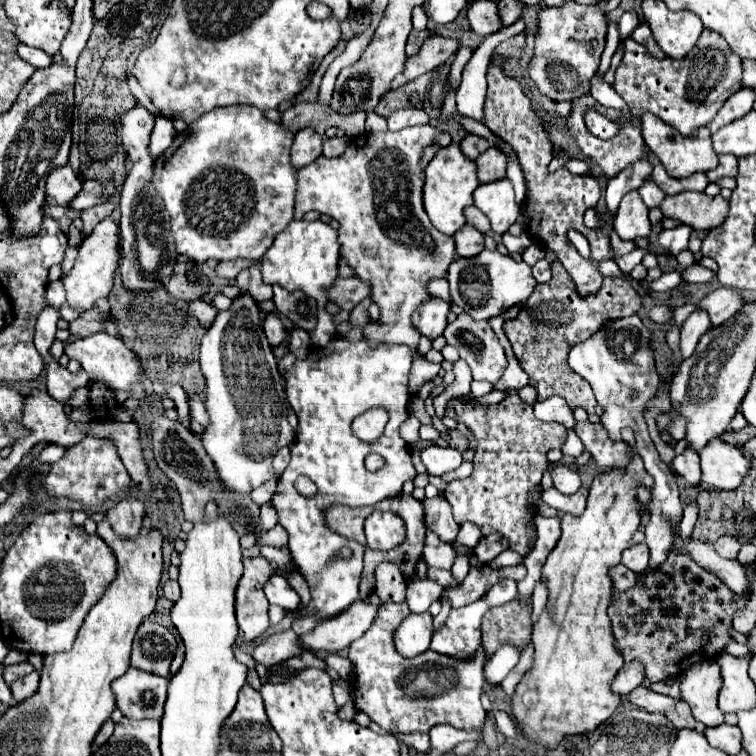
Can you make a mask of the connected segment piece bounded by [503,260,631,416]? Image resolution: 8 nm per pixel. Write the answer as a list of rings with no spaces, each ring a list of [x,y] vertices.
[[[555,260],[551,264],[553,278],[547,284],[537,284],[529,300],[523,304],[517,318],[507,320],[503,330],[513,346],[513,352],[521,364],[521,368],[529,374],[529,384],[537,388],[537,400],[545,400],[549,396],[561,396],[571,410],[585,408],[587,414],[603,414],[599,408],[591,386],[573,372],[567,364],[569,350],[583,342],[585,336],[595,332],[605,320],[631,316],[631,282],[625,278],[605,278],[603,286],[595,294],[581,296],[577,294],[575,282]]]

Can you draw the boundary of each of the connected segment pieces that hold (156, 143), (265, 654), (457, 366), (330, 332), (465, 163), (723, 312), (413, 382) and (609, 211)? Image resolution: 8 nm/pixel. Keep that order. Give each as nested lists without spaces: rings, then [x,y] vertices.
[[[157,118],[155,120],[155,128],[151,132],[151,144],[149,144],[149,154],[153,158],[157,158],[171,142],[173,142],[173,136],[175,136],[175,128],[173,128],[173,122],[171,120],[165,120],[165,118]]]
[[[285,630],[279,634],[271,634],[265,640],[261,640],[255,650],[253,650],[253,660],[257,664],[263,664],[267,668],[285,662],[287,658],[299,656],[301,652],[305,652],[305,648],[299,642],[299,636],[293,630]]]
[[[457,360],[457,362],[453,364],[453,374],[455,374],[453,384],[447,386],[447,388],[433,400],[433,406],[435,406],[439,418],[443,416],[445,406],[447,406],[449,402],[453,402],[453,400],[457,400],[457,398],[461,398],[461,396],[467,396],[467,394],[471,392],[471,382],[473,382],[473,378],[471,378],[471,370],[467,368],[467,364],[465,364],[463,360]]]
[[[293,220],[283,232],[275,236],[273,246],[265,252],[261,260],[261,272],[263,280],[267,284],[281,284],[283,288],[291,290],[303,290],[307,296],[313,296],[319,304],[317,310],[317,328],[311,332],[313,346],[323,346],[335,336],[335,324],[333,316],[325,312],[327,304],[327,290],[337,278],[337,264],[339,264],[339,242],[337,242],[337,230],[333,230],[329,224],[315,220]]]
[[[451,144],[441,148],[435,158],[429,162],[427,170],[425,170],[425,186],[423,186],[423,204],[425,204],[425,212],[431,220],[431,224],[447,234],[453,236],[459,228],[465,226],[465,214],[463,208],[473,204],[473,190],[479,186],[477,182],[477,170],[475,170],[475,162],[467,160],[461,150],[459,144]]]
[[[725,286],[713,290],[711,294],[707,294],[697,304],[697,308],[703,308],[705,312],[709,312],[709,318],[711,318],[713,326],[723,324],[725,320],[729,320],[743,306],[745,306],[745,300],[741,298],[741,294],[737,290],[725,288]]]
[[[417,356],[409,374],[409,396],[415,396],[427,380],[433,380],[439,374],[439,370],[441,370],[439,364],[431,364],[421,356]]]
[[[641,160],[637,164],[627,166],[623,172],[619,172],[619,176],[615,176],[615,180],[609,180],[607,190],[605,190],[605,216],[613,218],[617,212],[617,206],[621,202],[621,198],[625,194],[629,194],[631,190],[637,190],[651,174],[651,164],[647,160]]]

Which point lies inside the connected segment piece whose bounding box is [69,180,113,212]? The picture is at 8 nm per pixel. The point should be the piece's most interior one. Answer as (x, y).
(92, 193)

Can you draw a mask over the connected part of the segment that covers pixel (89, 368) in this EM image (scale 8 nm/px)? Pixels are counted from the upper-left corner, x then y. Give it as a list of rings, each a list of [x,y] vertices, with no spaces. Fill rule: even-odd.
[[[95,332],[85,338],[77,338],[75,342],[65,346],[65,354],[69,358],[75,358],[83,370],[89,374],[91,380],[105,380],[105,384],[113,390],[125,390],[129,392],[133,384],[139,384],[145,392],[145,370],[139,364],[139,356],[125,344],[121,336],[113,336],[107,332]]]

